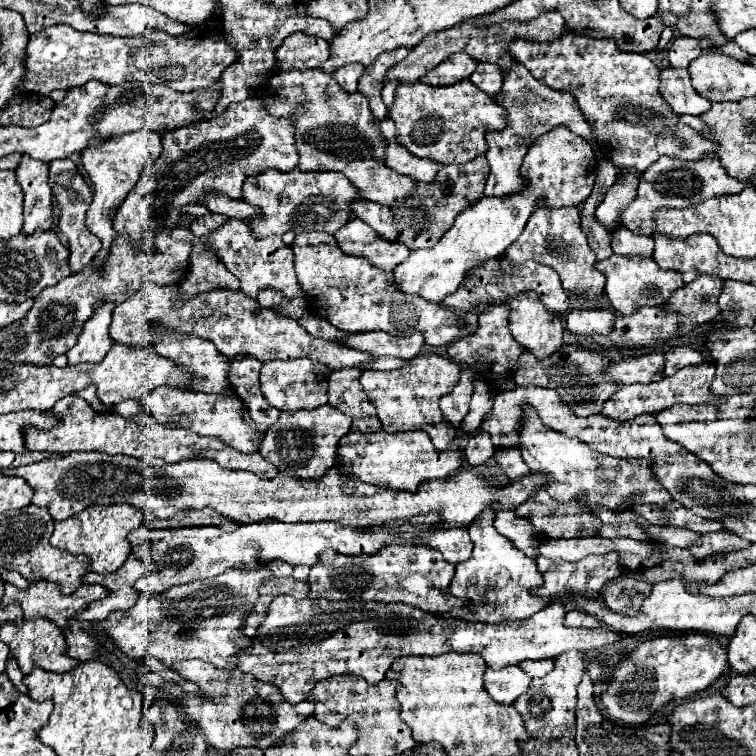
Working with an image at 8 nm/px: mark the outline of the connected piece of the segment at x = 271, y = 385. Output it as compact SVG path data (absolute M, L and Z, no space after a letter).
M316 360L268 362L260 370L260 388L268 404L278 410L314 410L328 402L328 366Z

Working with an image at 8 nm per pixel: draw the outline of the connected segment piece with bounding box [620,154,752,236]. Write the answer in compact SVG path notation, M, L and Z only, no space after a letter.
M704 154L700 160L678 160L678 158L662 156L660 160L656 160L650 168L646 168L640 174L636 198L632 200L630 206L626 206L620 212L620 226L628 228L630 232L636 232L636 234L652 236L654 234L652 212L656 208L686 208L686 206L692 206L706 198L740 192L746 186L752 186L752 184L730 178L714 154Z

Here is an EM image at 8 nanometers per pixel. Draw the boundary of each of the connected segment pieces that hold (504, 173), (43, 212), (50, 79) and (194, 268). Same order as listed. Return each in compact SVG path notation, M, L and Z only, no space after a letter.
M522 64L502 70L502 76L504 76L502 90L496 96L492 96L492 100L506 110L508 122L504 130L486 132L486 142L488 142L486 158L490 164L490 176L484 188L486 196L508 196L520 192L524 184L524 178L520 176L520 164L528 152L528 146L536 140L536 136L544 136L556 126L568 126L574 134L580 134L586 140L592 138L592 128L584 120L572 96L568 96L566 92L556 92L552 88L546 88L536 78L532 78Z
M22 156L16 180L24 192L24 234L52 228L52 190L48 182L48 162Z
M56 24L30 34L26 46L26 74L20 90L48 96L52 90L70 90L84 86L90 80L110 86L140 80L148 84L174 86L176 92L194 92L210 88L224 68L236 60L238 50L228 44L226 34L220 28L198 26L188 36L178 38L164 36L164 32L152 32L152 36L120 40Z
M194 246L186 278L180 282L178 290L188 298L214 288L238 290L238 280L224 268L224 264L220 264L220 260L216 260L216 256L212 256L212 252L208 252L208 248Z

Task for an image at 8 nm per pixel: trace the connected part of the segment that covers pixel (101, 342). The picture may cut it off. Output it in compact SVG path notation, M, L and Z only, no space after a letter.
M100 304L92 320L84 324L78 344L66 352L70 364L104 360L104 356L112 348L112 340L108 340L108 326L112 320L112 310L114 310L114 304Z

